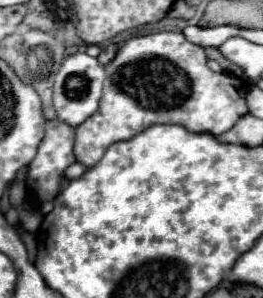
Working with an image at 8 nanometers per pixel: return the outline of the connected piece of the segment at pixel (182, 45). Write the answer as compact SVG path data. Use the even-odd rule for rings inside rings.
M159 32L149 36L137 36L125 42L125 46L117 52L117 56L105 68L107 80L103 86L101 110L87 118L81 126L75 128L75 158L83 166L95 166L105 150L121 140L129 140L149 126L155 124L179 124L189 132L211 132L223 134L235 126L235 122L247 114L245 94L247 84L241 78L231 74L217 74L207 68L207 56L201 46L195 46L185 40L181 32Z

